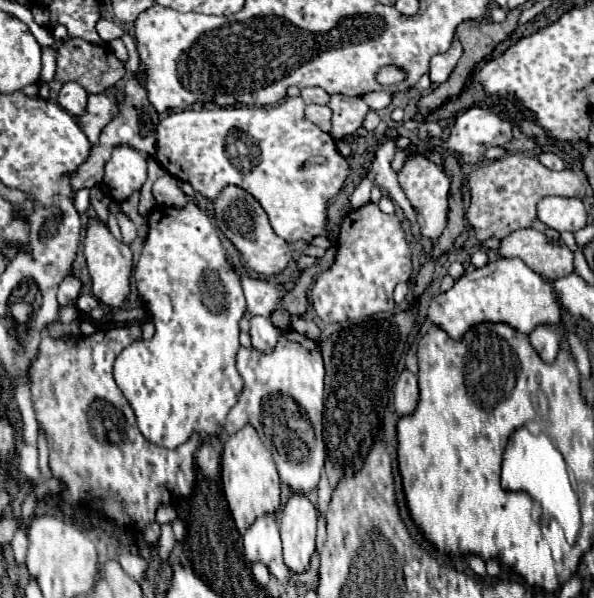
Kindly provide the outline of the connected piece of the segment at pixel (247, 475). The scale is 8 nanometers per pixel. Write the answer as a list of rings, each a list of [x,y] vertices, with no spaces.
[[[243,426],[237,434],[225,440],[223,462],[221,462],[221,480],[229,510],[237,524],[237,530],[243,534],[259,516],[273,514],[281,508],[281,480],[275,470],[271,452],[263,446],[261,438],[255,434],[253,426]]]

